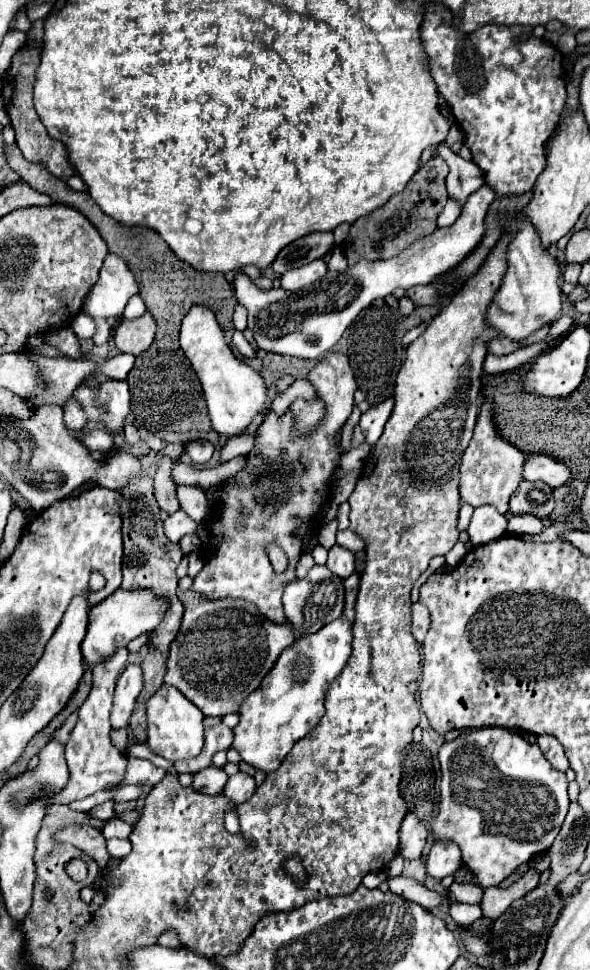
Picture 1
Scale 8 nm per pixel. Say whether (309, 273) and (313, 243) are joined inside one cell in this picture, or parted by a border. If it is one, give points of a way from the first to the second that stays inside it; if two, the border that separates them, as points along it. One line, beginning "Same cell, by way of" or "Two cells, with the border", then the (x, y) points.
Two cells, with the border (280, 277), (294, 268), (304, 266), (304, 264), (309, 264), (319, 259), (326, 260)

